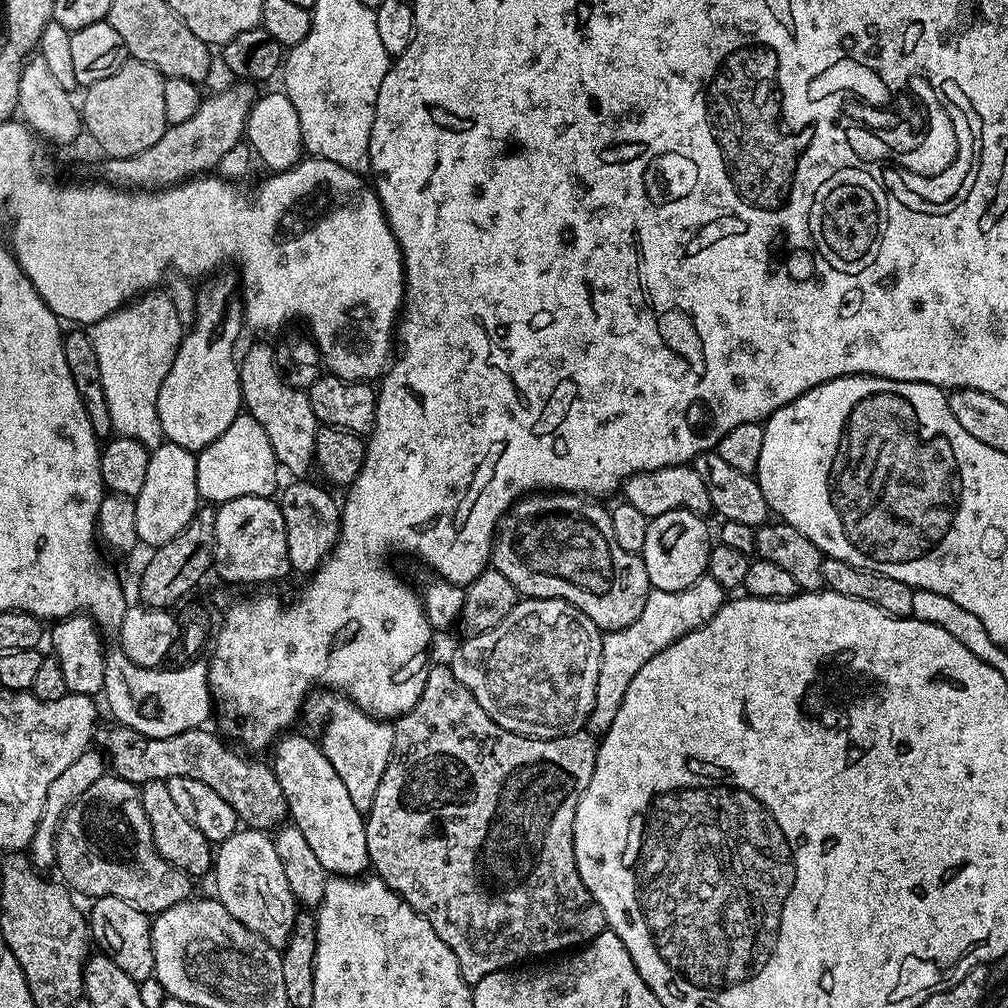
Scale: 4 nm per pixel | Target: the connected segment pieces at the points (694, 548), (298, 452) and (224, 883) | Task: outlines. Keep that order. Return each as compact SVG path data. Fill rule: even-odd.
M679 508L661 516L651 517L646 530L646 546L642 559L646 566L648 583L655 590L686 590L686 586L705 575L708 570L708 528L705 517L696 516L690 510Z
M256 344L248 353L243 353L240 365L240 399L246 412L258 420L266 432L279 467L285 473L293 472L296 478L304 478L314 468L316 455L316 429L318 421L310 410L307 391L288 384L282 368L276 365L276 356L268 344Z
M241 827L215 849L214 876L215 872L215 899L226 906L226 910L230 910L230 914L234 914L234 918L246 926L246 930L258 934L258 938L262 938L270 947L283 949L296 921L298 905L294 894L290 894L272 836L257 828Z

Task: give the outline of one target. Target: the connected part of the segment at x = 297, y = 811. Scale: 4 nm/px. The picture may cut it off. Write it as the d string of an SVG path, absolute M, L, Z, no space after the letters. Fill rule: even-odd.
M284 734L277 739L270 759L270 767L288 803L291 823L302 830L307 844L313 848L318 862L322 862L328 873L332 876L363 877L370 868L366 850L365 813L354 806L342 778L338 778L334 766L330 766L319 743L313 737L311 740L308 736L292 735Z

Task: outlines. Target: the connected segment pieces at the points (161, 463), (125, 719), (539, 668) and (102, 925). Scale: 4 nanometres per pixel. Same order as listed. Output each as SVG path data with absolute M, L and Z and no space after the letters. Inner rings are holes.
M162 442L150 453L145 483L135 499L135 530L137 539L157 548L164 545L174 534L181 533L187 522L200 507L196 482L196 456L177 444Z
M119 646L109 647L104 654L102 700L108 703L117 725L132 728L150 738L170 738L186 730L205 727L209 723L208 715L214 712L207 663L193 663L190 670L143 668L130 662Z
M520 598L517 599L514 610L510 610L510 614L506 614L506 618L502 618L502 622L498 622L498 626L485 632L469 635L464 639L468 640L461 642L460 649L453 654L452 660L450 659L452 673L454 678L458 678L458 682L462 682L462 686L466 686L466 690L470 690L470 694L474 694L474 698L478 698L478 706L482 706L482 710L486 710L486 714L490 714L490 718L494 718L494 722L498 722L498 726L523 736L536 736L539 740L549 740L559 736L569 736L570 733L579 732L587 725L588 715L594 706L594 690L598 686L598 666L602 662L604 638L602 630L590 618L586 618L586 614L582 614L582 610L578 610L570 602L558 598L538 598L537 600Z
M98 896L91 901L90 936L103 955L121 968L130 978L137 982L153 979L154 950L152 949L152 920L149 913L138 910L131 900L114 898L113 896Z

